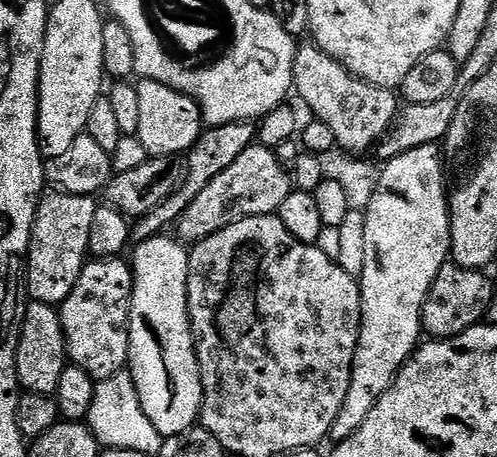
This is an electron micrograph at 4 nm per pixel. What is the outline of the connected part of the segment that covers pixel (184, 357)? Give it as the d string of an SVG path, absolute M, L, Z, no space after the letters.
M154 236L133 249L134 287L130 289L128 321L128 371L136 382L140 406L144 414L148 414L148 422L152 422L164 438L179 437L193 429L204 403L202 370L198 366L188 302L190 254L174 240Z

